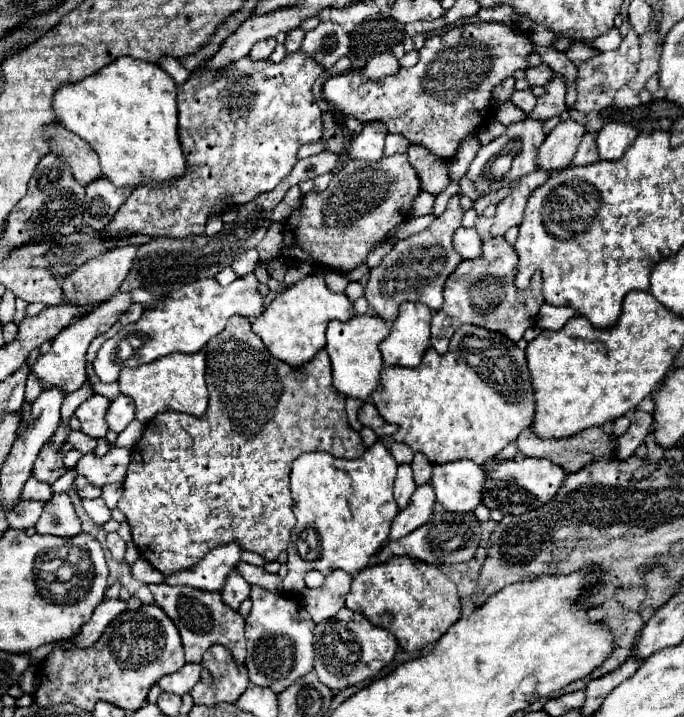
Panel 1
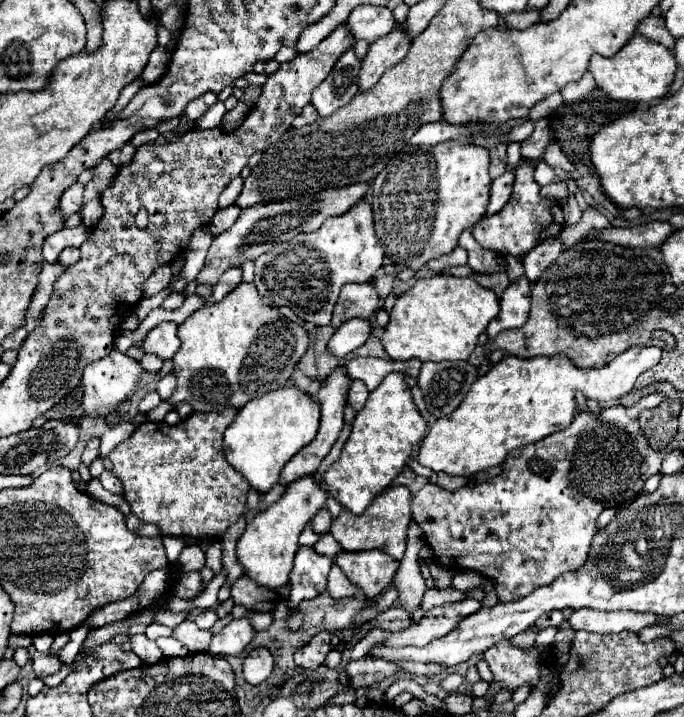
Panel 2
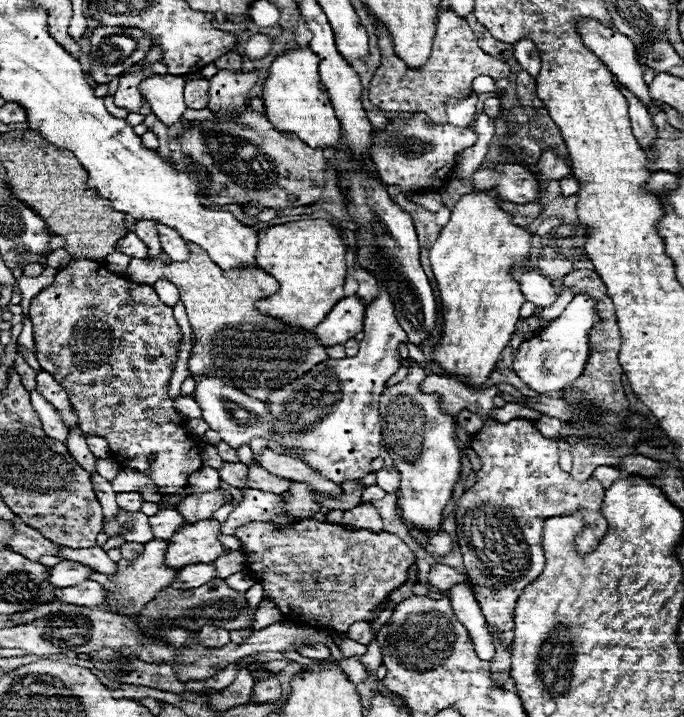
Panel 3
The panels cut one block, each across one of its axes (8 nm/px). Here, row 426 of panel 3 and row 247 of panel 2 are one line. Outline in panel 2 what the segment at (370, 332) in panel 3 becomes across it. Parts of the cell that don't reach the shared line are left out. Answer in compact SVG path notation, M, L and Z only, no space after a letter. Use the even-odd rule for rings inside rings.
M360 200L342 216L328 218L320 230L294 236L256 258L254 286L266 302L288 306L304 322L328 326L340 288L348 282L370 282L382 266L384 252L374 234L372 206Z

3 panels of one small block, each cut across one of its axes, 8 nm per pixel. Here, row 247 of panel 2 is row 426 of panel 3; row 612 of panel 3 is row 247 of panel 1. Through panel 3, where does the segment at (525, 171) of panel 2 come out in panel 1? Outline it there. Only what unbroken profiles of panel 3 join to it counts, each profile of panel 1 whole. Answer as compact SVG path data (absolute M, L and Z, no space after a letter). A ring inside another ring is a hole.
M492 238L484 242L484 252L476 260L464 260L456 272L446 280L444 286L444 304L432 316L432 338L430 344L438 354L446 354L450 336L462 324L482 326L492 332L500 332L512 342L518 342L528 328L536 324L536 316L544 300L540 298L538 290L524 290L520 292L514 286L516 274L516 250L504 238ZM502 264L514 264L504 266Z

